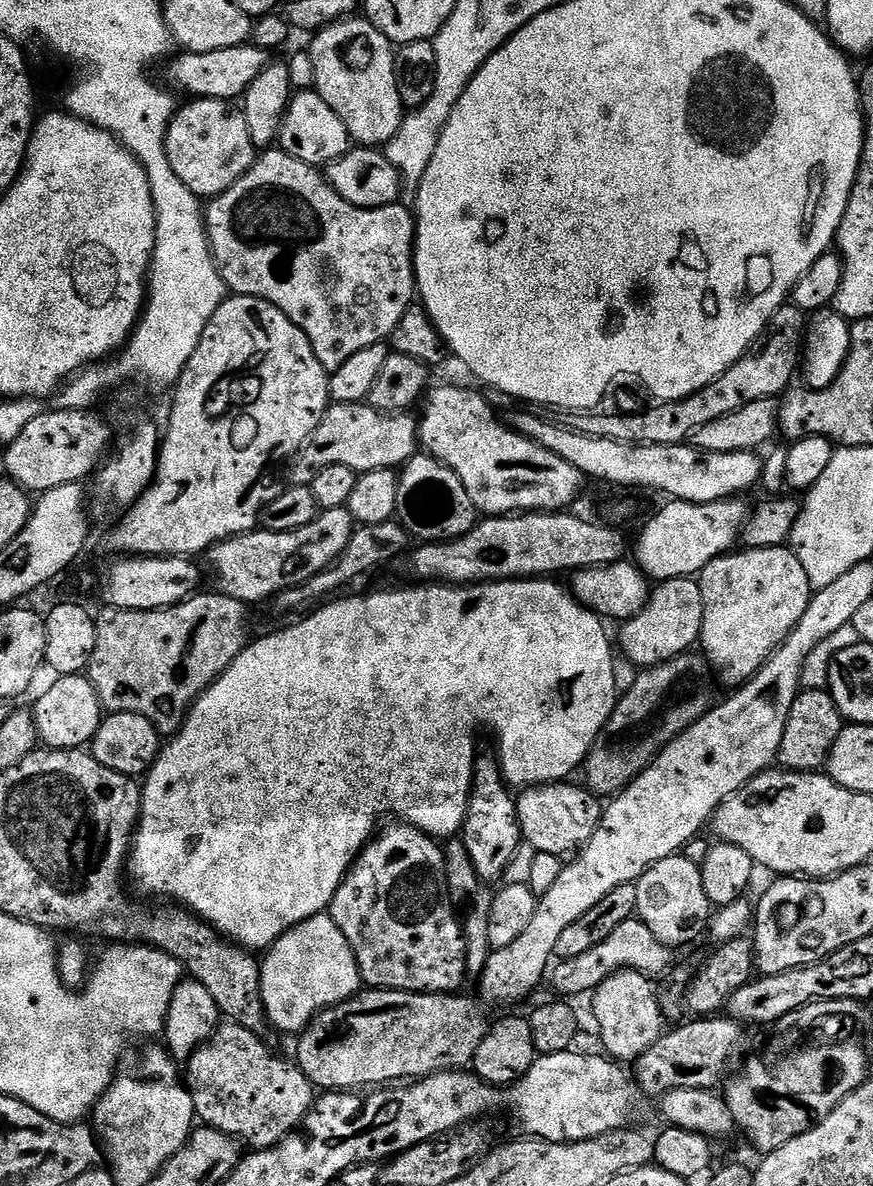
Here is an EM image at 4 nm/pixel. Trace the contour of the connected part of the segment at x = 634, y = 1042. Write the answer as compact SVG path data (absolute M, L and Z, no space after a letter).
M624 968L621 972L610 974L591 993L592 1016L596 1019L596 1028L600 1031L600 1040L604 1043L603 1051L617 1062L634 1062L654 1042L658 1042L665 1031L662 1004L651 979L633 968Z

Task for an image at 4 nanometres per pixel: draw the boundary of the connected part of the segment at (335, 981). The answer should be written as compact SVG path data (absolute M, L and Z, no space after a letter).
M331 915L306 918L281 934L263 953L260 966L260 1001L267 1023L280 1032L299 1034L323 1008L332 1008L361 991L362 981L354 950Z

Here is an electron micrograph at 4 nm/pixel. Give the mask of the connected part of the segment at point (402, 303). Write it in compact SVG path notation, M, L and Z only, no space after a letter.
M264 150L257 155L255 162L246 170L246 174L240 178L228 190L220 196L213 196L207 201L204 212L204 226L208 230L208 245L212 251L212 257L216 263L216 269L222 279L224 287L229 293L238 296L253 296L270 302L310 342L318 362L322 362L324 371L331 374L342 366L342 362L358 354L358 350L366 350L366 346L374 346L387 341L391 337L394 326L400 324L400 319L408 313L417 299L416 270L414 267L414 241L416 238L416 224L411 211L403 208L403 203L387 204L381 208L359 208L350 202L346 202L337 192L328 185L328 177L319 167L302 162L290 154L279 150Z

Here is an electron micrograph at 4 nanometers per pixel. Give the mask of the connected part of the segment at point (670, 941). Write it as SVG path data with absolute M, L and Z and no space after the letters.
M682 854L667 856L642 873L635 886L638 890L636 916L648 927L650 934L658 938L658 942L679 950L683 944L696 939L703 928L705 931L714 905L706 898L706 890L702 890L700 865L690 862Z

